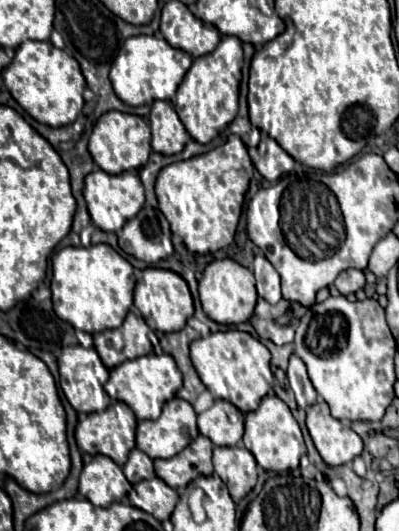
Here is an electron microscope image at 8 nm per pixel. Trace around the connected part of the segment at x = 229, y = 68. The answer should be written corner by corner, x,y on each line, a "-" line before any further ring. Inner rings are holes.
225,35
215,51
195,57
183,83
177,89
175,109
189,135
199,143
209,143
221,129
225,129
237,115
239,81
241,81
243,49
241,41
233,35

